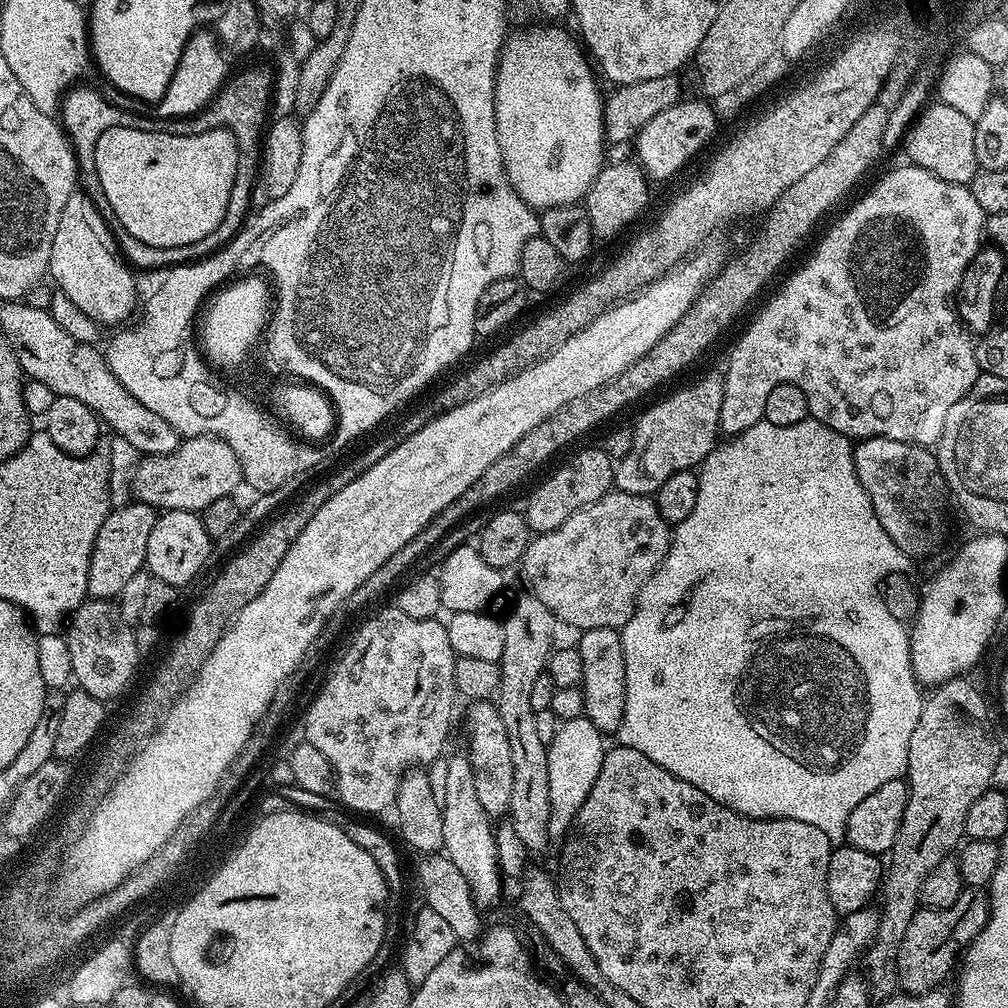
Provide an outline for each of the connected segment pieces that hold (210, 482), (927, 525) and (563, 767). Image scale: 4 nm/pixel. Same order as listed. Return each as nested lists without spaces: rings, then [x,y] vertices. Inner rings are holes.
[[[190,436],[180,441],[180,447],[165,456],[144,456],[133,472],[131,495],[141,504],[149,504],[157,510],[186,510],[203,513],[210,502],[232,496],[236,487],[241,487],[242,473],[240,460],[234,454],[232,445],[220,436]]]
[[[871,436],[859,441],[853,447],[854,470],[858,474],[858,482],[870,494],[870,502],[874,506],[874,514],[878,514],[878,522],[882,522],[882,530],[890,534],[890,538],[902,549],[905,557],[928,556],[944,540],[948,532],[948,512],[944,507],[950,504],[948,483],[940,472],[940,463],[936,461],[935,451],[919,444],[898,442],[885,436]]]
[[[583,715],[570,718],[559,725],[553,740],[548,745],[548,770],[550,774],[550,826],[549,837],[563,837],[572,827],[572,820],[582,810],[582,802],[586,802],[586,794],[594,787],[598,779],[598,770],[602,770],[602,762],[606,751],[605,733],[600,732]]]

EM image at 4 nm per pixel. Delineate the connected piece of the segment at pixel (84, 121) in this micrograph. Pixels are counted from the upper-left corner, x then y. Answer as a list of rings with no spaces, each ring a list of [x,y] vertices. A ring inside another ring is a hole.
[[[74,86],[65,93],[65,97],[61,101],[60,115],[62,114],[62,118],[60,117],[60,122],[76,155],[81,191],[87,193],[100,212],[100,216],[110,224],[115,221],[115,216],[110,209],[106,194],[103,193],[102,182],[99,181],[97,167],[94,164],[94,146],[97,145],[98,138],[106,130],[112,128],[128,128],[144,130],[147,133],[160,133],[159,118],[150,114],[144,116],[136,112],[122,110],[108,102],[98,91],[80,87]]]

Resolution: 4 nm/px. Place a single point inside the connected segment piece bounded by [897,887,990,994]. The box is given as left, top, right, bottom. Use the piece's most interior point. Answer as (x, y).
(927, 953)

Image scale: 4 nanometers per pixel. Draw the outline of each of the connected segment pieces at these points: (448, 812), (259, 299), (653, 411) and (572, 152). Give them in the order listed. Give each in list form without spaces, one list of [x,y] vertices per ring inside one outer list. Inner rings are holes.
[[[467,755],[452,757],[440,785],[443,810],[442,838],[445,855],[458,867],[470,886],[473,903],[486,908],[497,902],[502,892],[502,869],[497,858],[497,846],[492,818],[486,814],[475,792],[474,772]]]
[[[248,276],[236,284],[219,289],[211,299],[211,302],[205,309],[204,322],[202,324],[202,338],[200,337],[200,344],[207,358],[207,361],[215,367],[224,366],[230,368],[232,366],[240,365],[248,356],[254,342],[257,340],[259,334],[263,333],[267,325],[271,310],[272,310],[272,292],[265,282],[258,276]]]
[[[719,375],[704,376],[685,388],[669,394],[665,400],[652,404],[640,416],[640,421],[631,429],[632,445],[629,453],[622,457],[614,468],[615,491],[626,494],[638,494],[639,496],[652,496],[670,478],[670,474],[678,474],[687,468],[695,469],[703,465],[704,459],[717,447],[720,431],[720,411],[722,410],[722,394],[724,393],[724,381]]]
[[[540,22],[537,28],[524,28],[507,37],[503,48],[500,49],[500,61],[496,67],[496,81],[494,82],[494,122],[498,134],[498,146],[502,150],[502,162],[508,175],[508,181],[512,183],[513,190],[533,210],[551,210],[560,208],[563,204],[575,205],[583,201],[588,195],[588,187],[594,182],[594,178],[604,167],[604,151],[606,141],[604,138],[604,100],[602,92],[596,89],[596,76],[593,65],[582,47],[581,41],[575,35],[572,36],[564,28],[556,28],[555,23]]]

